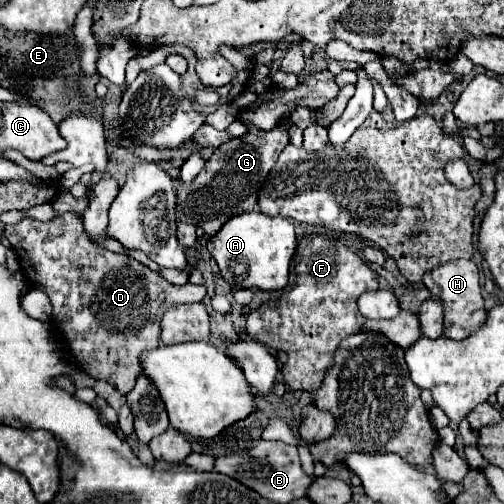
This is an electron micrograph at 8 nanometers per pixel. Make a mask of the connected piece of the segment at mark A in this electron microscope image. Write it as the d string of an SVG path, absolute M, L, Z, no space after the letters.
M260 211L244 213L228 221L210 241L208 249L220 267L220 275L232 287L250 287L250 289L284 289L288 283L290 261L296 253L298 239L292 221L274 219Z

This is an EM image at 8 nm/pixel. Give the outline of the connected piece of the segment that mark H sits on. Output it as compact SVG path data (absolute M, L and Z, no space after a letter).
M450 261L432 271L428 271L422 283L430 289L432 295L444 301L444 335L450 339L464 339L468 337L486 315L484 299L478 283L478 267L472 261Z

